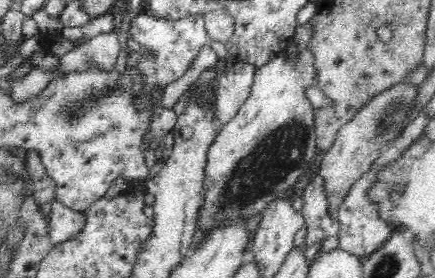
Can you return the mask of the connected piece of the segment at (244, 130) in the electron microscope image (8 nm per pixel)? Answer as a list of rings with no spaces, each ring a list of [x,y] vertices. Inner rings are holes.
[[[308,24],[297,27],[293,37],[297,46],[295,61],[282,54],[261,67],[255,66],[250,97],[229,123],[219,126],[219,133],[208,147],[203,166],[200,191],[203,203],[196,211],[191,251],[215,229],[236,223],[237,219],[247,221],[284,196],[315,159],[313,106],[305,95],[307,88],[317,85],[313,57],[304,45],[309,34]]]

